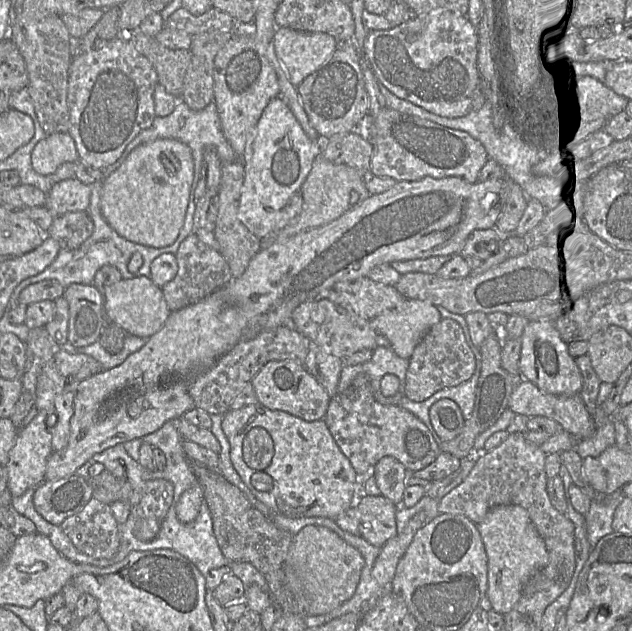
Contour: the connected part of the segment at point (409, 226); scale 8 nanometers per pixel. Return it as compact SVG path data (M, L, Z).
M449 176L443 178L424 177L415 181L397 181L391 189L380 194L370 195L360 205L346 212L329 224L300 232L285 242L271 243L268 246L263 246L263 248L251 260L248 268L240 278L232 279L226 286L197 303L172 312L163 327L154 335L149 337L147 343L139 351L129 355L122 364L109 370L102 370L78 384L75 390L74 414L70 421L70 436L68 443L62 450L51 453L47 461L44 481L55 481L70 476L76 473L76 470L85 462L91 460L95 454L117 444L124 444L134 439L143 439L145 436L160 429L166 422L172 420L177 421L182 418L185 413L195 408L194 401L189 393L189 388L196 378L210 369L222 356L231 351L240 341L253 339L262 332L288 324L296 307L304 302L325 298L335 284L367 277L370 270L379 264L391 264L394 261L424 259L433 256L454 256L456 254L460 254L467 237L472 231L475 229L491 228L494 226L501 212L502 205L502 179L491 179L470 183L461 177Z

